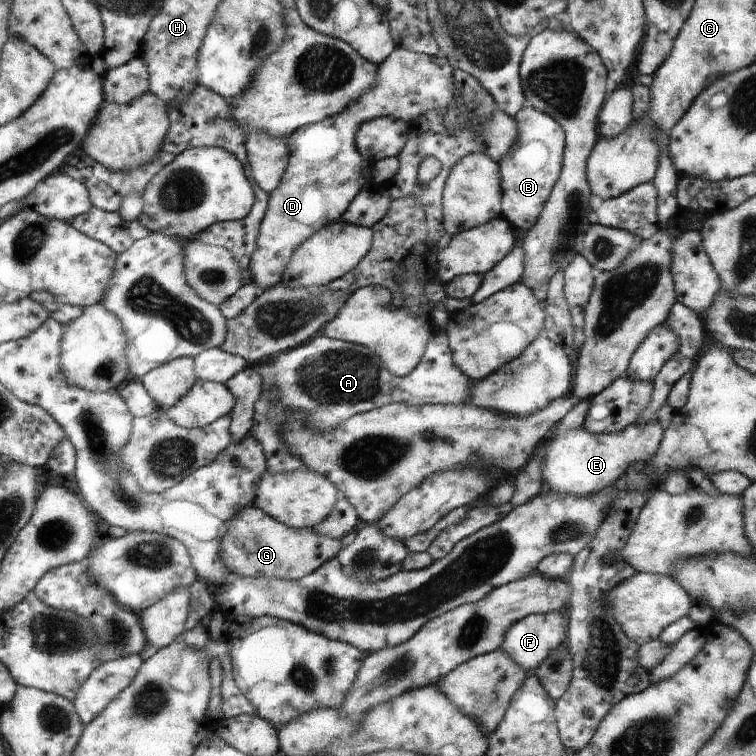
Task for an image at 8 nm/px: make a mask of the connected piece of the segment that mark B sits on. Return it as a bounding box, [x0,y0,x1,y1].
[499,106,566,232]

